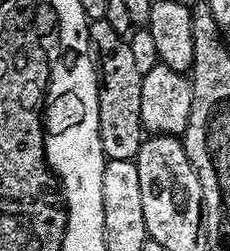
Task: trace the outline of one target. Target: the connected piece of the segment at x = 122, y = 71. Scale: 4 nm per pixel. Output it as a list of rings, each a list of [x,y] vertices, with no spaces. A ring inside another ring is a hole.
[[[109,19],[91,20],[90,55],[98,73],[98,117],[100,146],[107,160],[134,160],[144,139],[140,118],[140,86],[142,75],[136,70],[129,39],[110,25]]]

